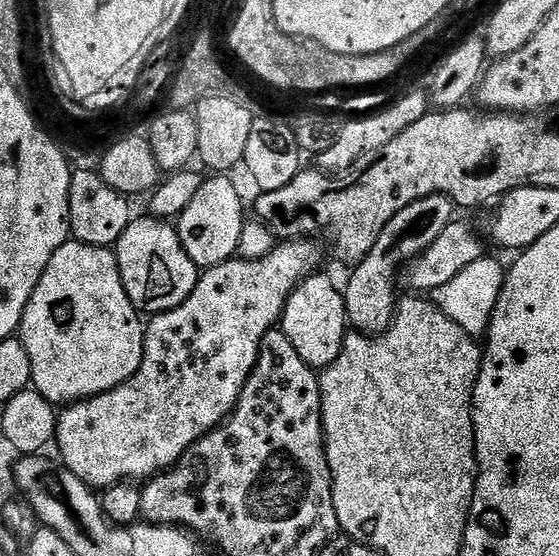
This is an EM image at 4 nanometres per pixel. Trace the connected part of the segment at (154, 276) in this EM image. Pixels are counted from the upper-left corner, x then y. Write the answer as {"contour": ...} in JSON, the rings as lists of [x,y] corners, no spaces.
{"contour":[[[135,217],[124,236],[120,236],[116,257],[122,283],[132,304],[150,316],[184,304],[198,283],[199,267],[194,265],[188,252],[184,252],[177,229],[160,218]]]}

